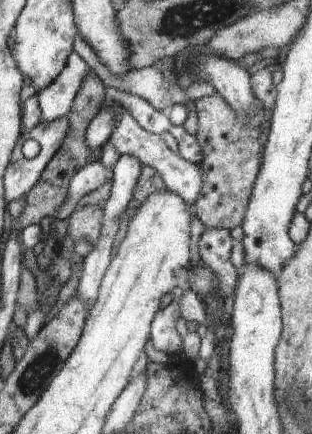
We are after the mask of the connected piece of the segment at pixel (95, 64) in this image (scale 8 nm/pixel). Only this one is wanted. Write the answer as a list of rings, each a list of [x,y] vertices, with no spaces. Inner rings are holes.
[[[77,35],[74,38],[73,52],[77,53],[87,64],[89,69],[94,72],[105,87],[112,87],[112,89],[122,90],[129,94],[140,96],[144,98],[156,111],[168,113],[172,105],[175,103],[184,103],[186,99],[185,92],[180,90],[175,83],[172,83],[164,77],[158,67],[148,66],[145,68],[132,68],[126,75],[116,76],[112,75],[111,71],[98,59],[95,51],[80,37]]]

